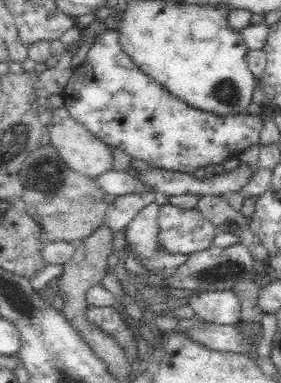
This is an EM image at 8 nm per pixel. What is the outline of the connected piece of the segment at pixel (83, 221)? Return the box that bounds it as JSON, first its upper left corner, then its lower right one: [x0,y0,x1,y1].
[19,142,109,245]

